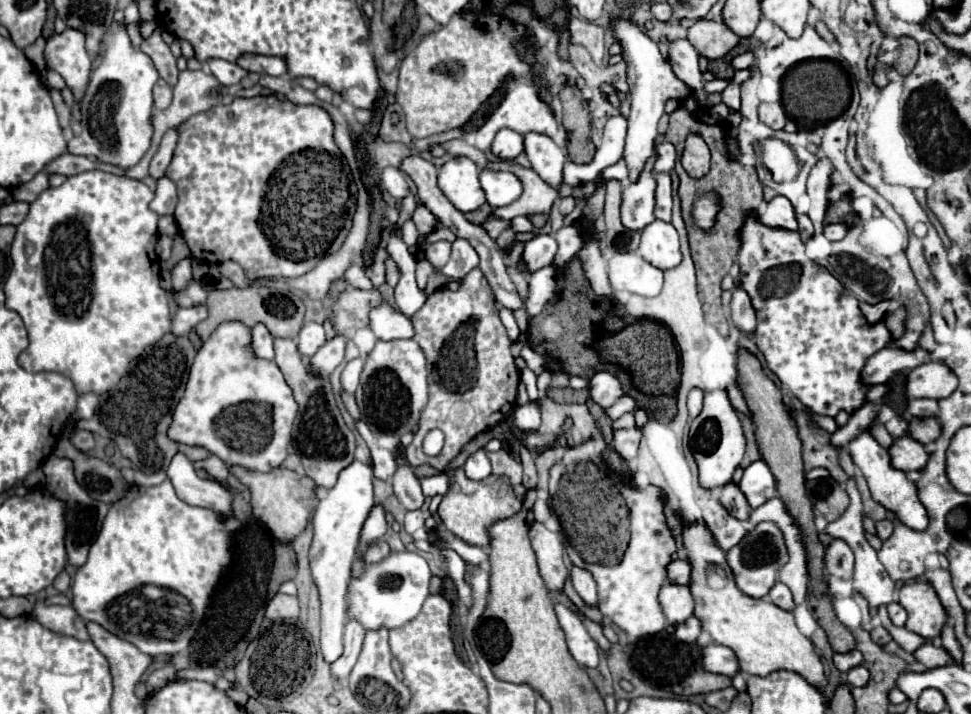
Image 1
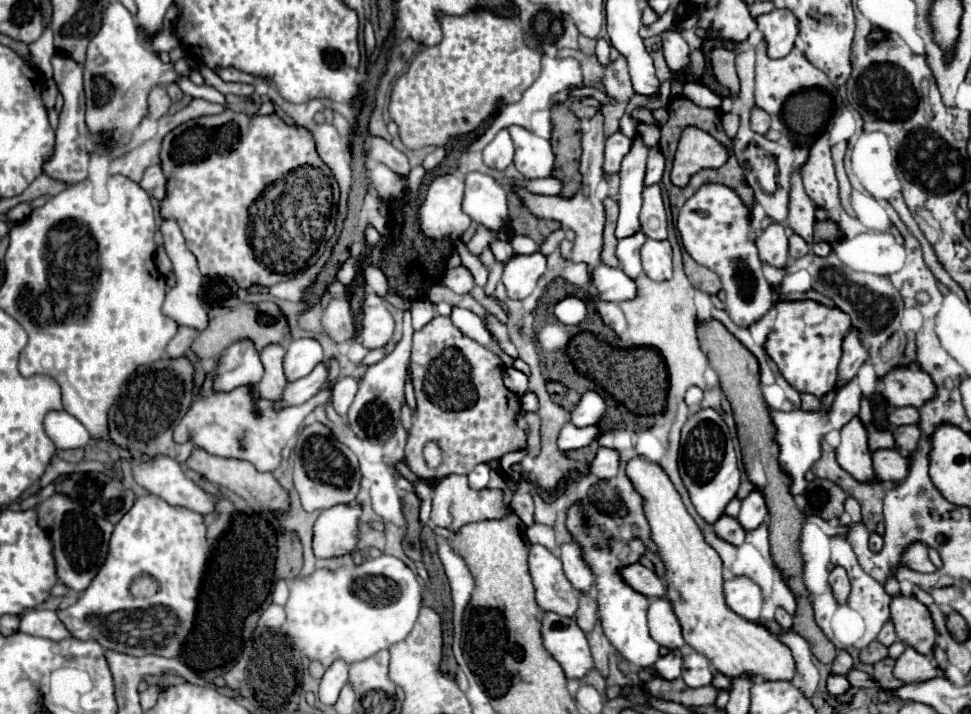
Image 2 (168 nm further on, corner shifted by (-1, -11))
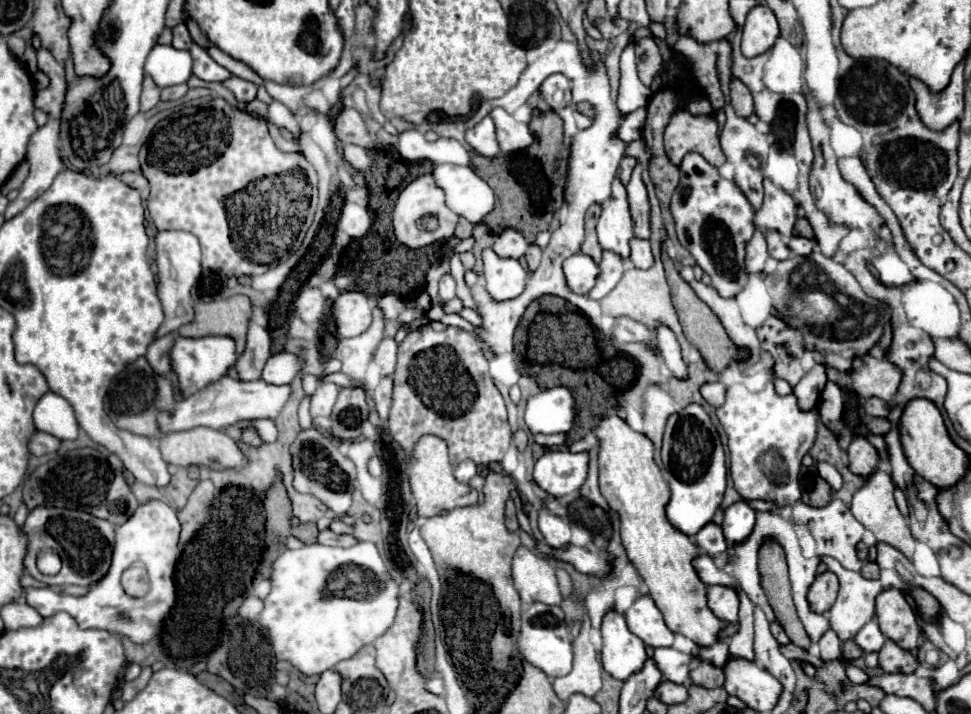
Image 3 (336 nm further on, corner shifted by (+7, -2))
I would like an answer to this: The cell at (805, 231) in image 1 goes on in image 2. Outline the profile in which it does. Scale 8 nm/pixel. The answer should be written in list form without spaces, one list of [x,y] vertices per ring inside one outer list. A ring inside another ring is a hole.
[[[790,235],[790,255],[794,257],[794,259],[798,259],[798,257],[804,257],[808,251],[810,251],[810,245],[800,237],[800,235]]]

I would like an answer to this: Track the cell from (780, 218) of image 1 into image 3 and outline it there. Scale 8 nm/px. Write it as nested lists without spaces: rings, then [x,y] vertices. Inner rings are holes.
[[[756,230],[752,240],[746,244],[746,272],[748,274],[762,272],[766,258],[768,258],[768,250],[766,250],[764,234],[760,230]]]

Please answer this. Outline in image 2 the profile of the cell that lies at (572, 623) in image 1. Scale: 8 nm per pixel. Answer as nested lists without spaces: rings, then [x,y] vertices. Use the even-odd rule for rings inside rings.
[[[546,613],[542,637],[548,653],[562,665],[568,679],[584,679],[594,669],[594,659],[584,631],[570,617]]]

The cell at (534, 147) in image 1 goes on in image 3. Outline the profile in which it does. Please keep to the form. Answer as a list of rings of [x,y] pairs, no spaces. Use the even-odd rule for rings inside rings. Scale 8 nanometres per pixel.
[[[494,108],[490,112],[490,118],[494,120],[496,138],[498,138],[500,150],[504,154],[510,154],[510,152],[516,152],[516,150],[524,150],[534,142],[528,126],[518,122],[518,120],[514,120],[514,116],[508,114],[506,110]]]

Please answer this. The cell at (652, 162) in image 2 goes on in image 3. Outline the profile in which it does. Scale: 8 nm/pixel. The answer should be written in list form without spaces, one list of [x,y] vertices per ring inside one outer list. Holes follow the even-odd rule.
[[[624,156],[624,158],[620,160],[620,172],[618,172],[618,176],[620,176],[620,182],[622,182],[622,184],[628,184],[634,164],[636,164],[636,158],[632,158],[632,156]]]

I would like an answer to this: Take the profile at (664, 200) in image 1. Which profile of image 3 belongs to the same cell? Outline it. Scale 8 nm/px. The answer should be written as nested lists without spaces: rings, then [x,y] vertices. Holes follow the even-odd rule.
[[[637,164],[632,172],[630,182],[626,184],[626,194],[628,194],[628,204],[630,204],[630,216],[634,222],[634,236],[636,238],[648,238],[650,236],[650,202],[646,194],[646,186],[640,178],[642,172],[641,164]]]

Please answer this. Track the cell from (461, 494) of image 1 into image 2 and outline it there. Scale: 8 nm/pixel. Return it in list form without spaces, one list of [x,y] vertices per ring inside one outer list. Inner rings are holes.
[[[448,475],[440,479],[434,485],[434,497],[432,497],[432,523],[438,527],[448,529],[450,533],[456,533],[460,527],[476,521],[486,521],[486,519],[502,519],[510,513],[510,509],[504,503],[504,491],[500,489],[482,489],[474,491],[470,489],[468,481],[464,475]]]

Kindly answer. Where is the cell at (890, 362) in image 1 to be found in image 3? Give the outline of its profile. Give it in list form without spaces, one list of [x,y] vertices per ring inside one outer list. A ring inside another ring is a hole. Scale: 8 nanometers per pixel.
[[[768,382],[758,392],[750,392],[744,384],[734,384],[726,392],[726,402],[716,408],[716,416],[728,436],[730,476],[736,492],[744,500],[768,500],[778,508],[798,502],[800,462],[816,440],[816,408],[800,412],[796,396],[778,396],[774,382]],[[782,458],[786,466],[782,466]],[[770,460],[778,464],[772,468]]]

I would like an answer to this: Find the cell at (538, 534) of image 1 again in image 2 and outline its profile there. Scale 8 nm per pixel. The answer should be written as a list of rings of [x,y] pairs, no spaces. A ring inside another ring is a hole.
[[[544,545],[530,547],[530,575],[536,589],[536,603],[542,611],[552,611],[576,619],[578,593],[564,577],[562,561]]]

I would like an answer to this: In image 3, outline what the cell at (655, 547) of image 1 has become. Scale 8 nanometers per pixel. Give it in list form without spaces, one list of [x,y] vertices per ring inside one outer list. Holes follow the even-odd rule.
[[[608,612],[602,624],[602,666],[616,678],[626,682],[632,674],[640,672],[646,662],[644,642],[634,636],[622,614]]]

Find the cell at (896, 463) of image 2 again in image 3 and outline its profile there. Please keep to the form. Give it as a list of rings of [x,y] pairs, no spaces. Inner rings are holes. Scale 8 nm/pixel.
[[[864,436],[854,438],[846,452],[848,452],[848,462],[850,462],[848,466],[850,466],[850,470],[854,474],[862,476],[862,478],[868,478],[876,470],[878,462],[880,462],[876,448]]]

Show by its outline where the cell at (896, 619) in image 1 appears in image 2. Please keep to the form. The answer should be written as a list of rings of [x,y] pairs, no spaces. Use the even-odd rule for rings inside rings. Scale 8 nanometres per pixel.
[[[888,621],[888,623],[882,627],[882,631],[878,633],[878,641],[880,641],[882,645],[886,645],[886,647],[890,647],[890,645],[896,641],[896,631],[894,631],[894,623],[892,623],[892,621]]]

